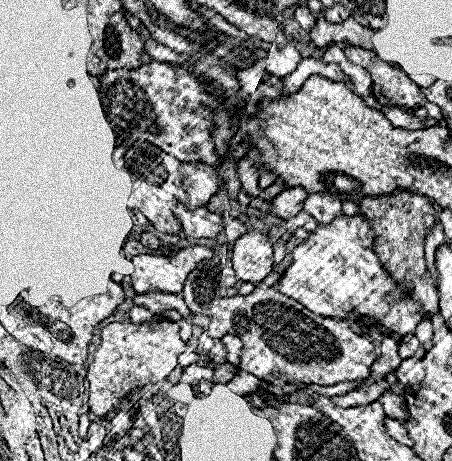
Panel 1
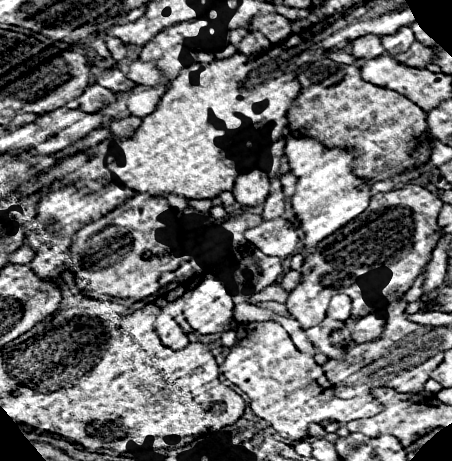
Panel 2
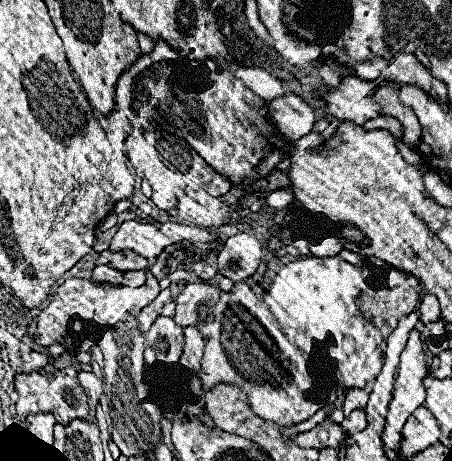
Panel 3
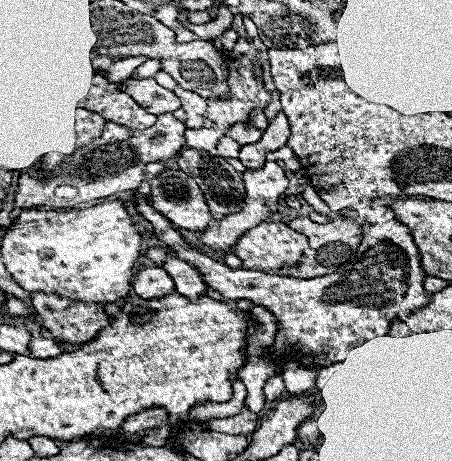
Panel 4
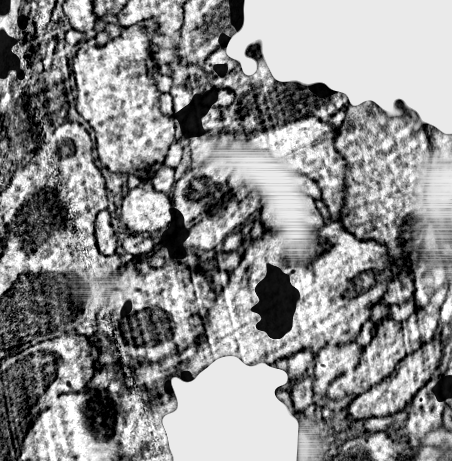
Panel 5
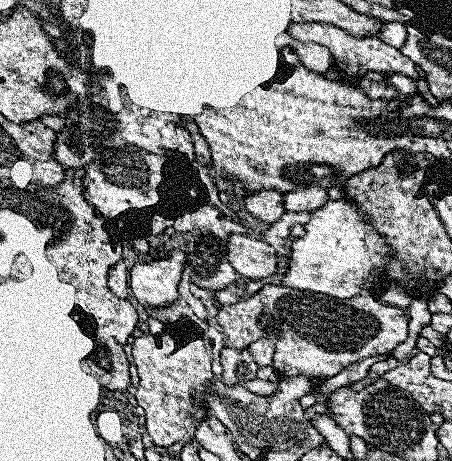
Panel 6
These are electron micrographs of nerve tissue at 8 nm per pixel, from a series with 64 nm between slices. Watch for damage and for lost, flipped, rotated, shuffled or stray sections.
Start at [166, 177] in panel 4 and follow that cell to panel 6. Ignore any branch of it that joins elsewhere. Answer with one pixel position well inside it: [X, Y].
[252, 258]

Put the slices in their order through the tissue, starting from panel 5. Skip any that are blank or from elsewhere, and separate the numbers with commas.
5, 2, 6, 1, 3, 4

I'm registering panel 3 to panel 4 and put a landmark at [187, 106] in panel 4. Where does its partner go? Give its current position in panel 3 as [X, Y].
[159, 310]

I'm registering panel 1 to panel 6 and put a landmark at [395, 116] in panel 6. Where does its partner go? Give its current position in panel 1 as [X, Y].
[409, 150]

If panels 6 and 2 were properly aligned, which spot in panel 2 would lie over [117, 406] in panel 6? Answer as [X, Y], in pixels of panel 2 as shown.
[249, 432]

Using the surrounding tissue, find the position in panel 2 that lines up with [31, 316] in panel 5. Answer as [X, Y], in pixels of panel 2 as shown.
[48, 356]

